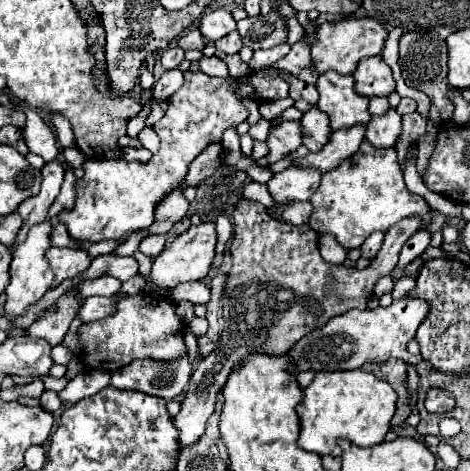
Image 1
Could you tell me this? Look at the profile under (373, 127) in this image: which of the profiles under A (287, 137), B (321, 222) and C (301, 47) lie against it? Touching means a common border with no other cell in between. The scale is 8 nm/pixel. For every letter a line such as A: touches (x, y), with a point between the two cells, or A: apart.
A: apart
B: touches (377, 146)
C: apart

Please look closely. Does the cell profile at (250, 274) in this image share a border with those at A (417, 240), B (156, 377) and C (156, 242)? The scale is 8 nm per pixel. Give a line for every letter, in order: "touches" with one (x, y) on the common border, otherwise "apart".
A: touches (401, 250)
B: touches (189, 378)
C: apart

